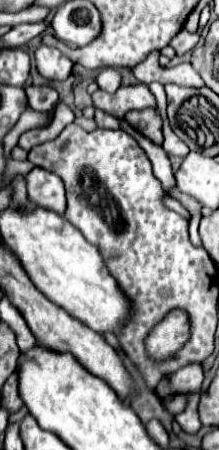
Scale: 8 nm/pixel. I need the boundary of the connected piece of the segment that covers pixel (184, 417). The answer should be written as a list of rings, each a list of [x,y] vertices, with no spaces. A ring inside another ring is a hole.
[[[191,395],[187,409],[177,415],[177,423],[187,433],[197,433],[201,429],[201,421],[199,421],[199,415],[197,415],[197,403],[199,403],[199,395]]]

